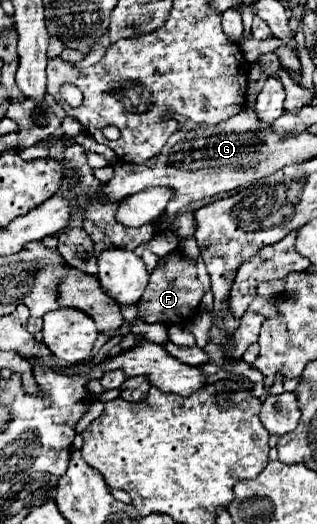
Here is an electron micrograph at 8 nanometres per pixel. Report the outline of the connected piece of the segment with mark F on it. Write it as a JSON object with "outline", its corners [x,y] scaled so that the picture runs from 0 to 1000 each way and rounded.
{"outline":[[[565,475],[539,479],[527,490],[502,494],[495,510],[476,521],[476,536],[457,552],[457,563],[438,578],[438,609],[457,616],[571,616],[590,609],[590,594],[615,597],[647,563],[640,540],[621,532],[615,494],[577,490]]]}

